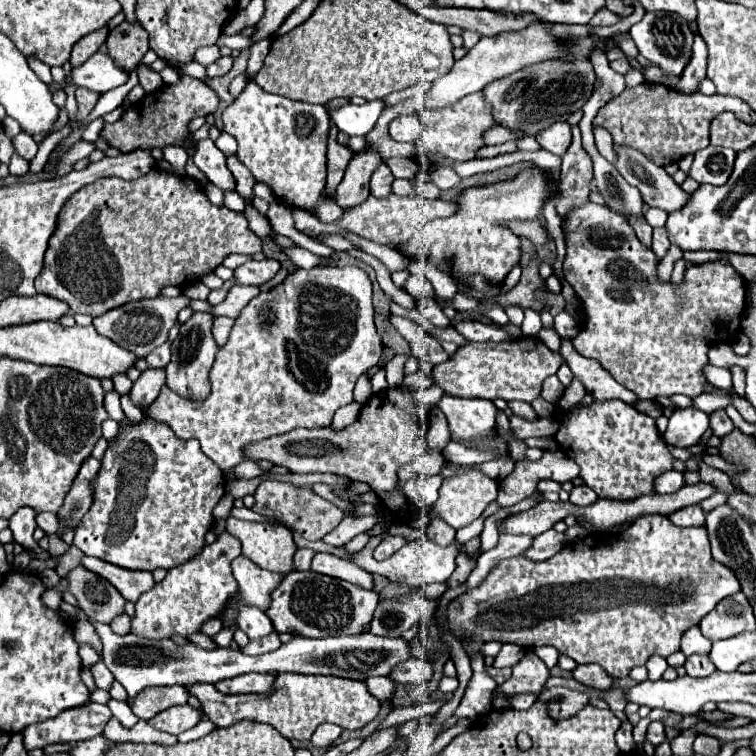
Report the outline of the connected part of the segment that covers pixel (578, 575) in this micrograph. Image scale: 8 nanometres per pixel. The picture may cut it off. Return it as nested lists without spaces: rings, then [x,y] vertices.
[[[641,516],[639,522],[633,522],[633,526],[623,532],[623,534],[609,534],[609,532],[599,532],[599,534],[589,534],[577,542],[569,542],[567,546],[563,546],[555,556],[551,556],[549,560],[543,560],[543,562],[533,562],[533,560],[525,560],[521,556],[515,556],[515,558],[509,558],[509,560],[503,560],[487,578],[485,582],[481,582],[479,588],[475,590],[469,590],[465,594],[461,594],[459,598],[455,598],[449,608],[445,610],[447,614],[447,620],[449,620],[449,628],[451,632],[459,638],[467,638],[471,642],[471,646],[465,646],[465,650],[469,652],[469,648],[475,648],[479,650],[479,644],[483,642],[489,642],[489,640],[499,640],[499,642],[513,642],[513,644],[519,644],[519,646],[555,646],[561,654],[567,654],[569,658],[573,658],[577,664],[599,664],[603,666],[603,670],[607,670],[607,674],[611,678],[623,678],[629,674],[629,670],[633,666],[641,666],[647,662],[649,656],[657,654],[657,656],[669,656],[673,652],[679,650],[679,640],[683,636],[685,630],[689,630],[691,626],[695,626],[709,610],[715,608],[715,604],[735,592],[739,592],[741,586],[735,578],[735,574],[715,562],[711,558],[711,550],[709,550],[709,540],[707,540],[707,530],[705,526],[697,526],[697,528],[679,528],[675,524],[669,522],[667,516]]]

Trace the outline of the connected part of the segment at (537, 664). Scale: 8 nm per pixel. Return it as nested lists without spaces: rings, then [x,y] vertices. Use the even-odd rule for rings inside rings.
[[[525,654],[519,664],[513,666],[513,674],[507,682],[497,686],[499,694],[539,694],[545,688],[545,682],[549,678],[549,670],[545,662],[535,654]]]

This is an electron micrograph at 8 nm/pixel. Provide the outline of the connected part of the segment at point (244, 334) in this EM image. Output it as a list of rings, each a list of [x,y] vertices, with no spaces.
[[[355,266],[295,270],[275,288],[257,294],[237,316],[227,344],[217,352],[211,370],[211,394],[205,402],[185,400],[165,386],[159,398],[151,404],[147,416],[169,424],[183,440],[199,440],[201,450],[221,470],[229,470],[247,460],[245,446],[251,442],[261,442],[263,438],[301,426],[331,426],[333,414],[341,406],[353,402],[357,378],[379,362],[381,352],[383,342],[375,330],[371,280],[363,270]]]

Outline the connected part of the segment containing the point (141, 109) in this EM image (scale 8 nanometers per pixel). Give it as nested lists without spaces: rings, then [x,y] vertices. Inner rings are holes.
[[[181,76],[179,84],[173,86],[163,86],[157,92],[147,94],[143,100],[133,104],[129,110],[125,110],[123,118],[115,124],[105,124],[101,136],[109,140],[111,146],[123,150],[123,152],[133,152],[137,148],[161,148],[163,144],[183,144],[187,132],[187,124],[195,116],[209,116],[217,110],[219,106],[219,96],[215,90],[191,76]]]

